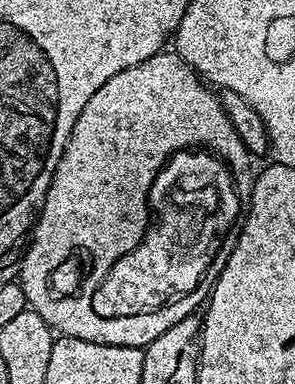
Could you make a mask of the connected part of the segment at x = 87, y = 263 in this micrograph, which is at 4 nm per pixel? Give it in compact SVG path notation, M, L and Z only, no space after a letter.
M161 50L146 58L146 62L130 66L130 70L122 70L122 74L114 74L114 78L103 84L94 98L82 106L82 114L78 114L78 122L74 122L74 130L54 170L54 178L46 190L44 204L40 207L39 217L30 233L18 269L18 283L26 294L29 309L37 312L50 325L53 333L82 338L86 342L145 349L150 342L154 342L154 338L158 338L158 334L166 334L174 322L182 322L182 318L197 311L192 299L204 302L212 295L214 282L207 275L200 279L190 294L191 298L174 300L156 312L106 318L94 314L92 305L94 290L98 290L117 258L130 251L138 240L138 232L136 234L134 229L128 228L126 217L108 212L104 220L96 220L100 211L103 208L147 209L148 191L160 173L160 167L175 152L189 150L207 150L219 156L232 172L241 201L246 202L252 196L254 157L246 150L246 146L242 146L242 138L238 138L234 122L226 118L226 110L222 110L219 95L175 51Z

